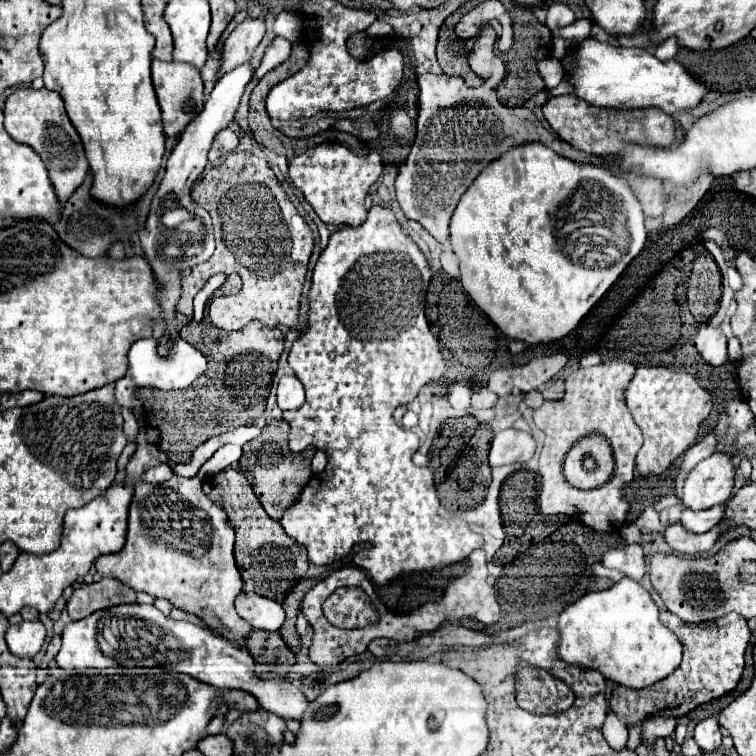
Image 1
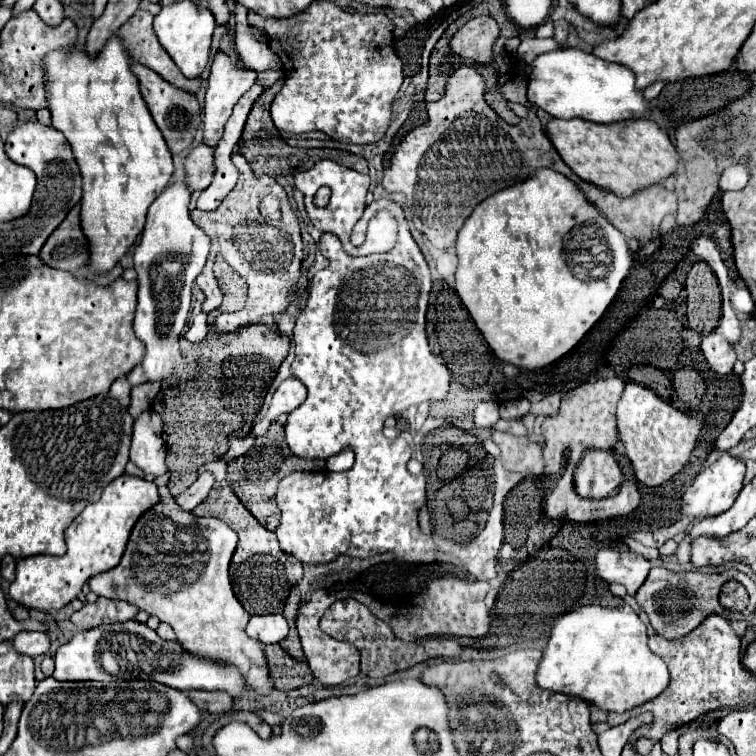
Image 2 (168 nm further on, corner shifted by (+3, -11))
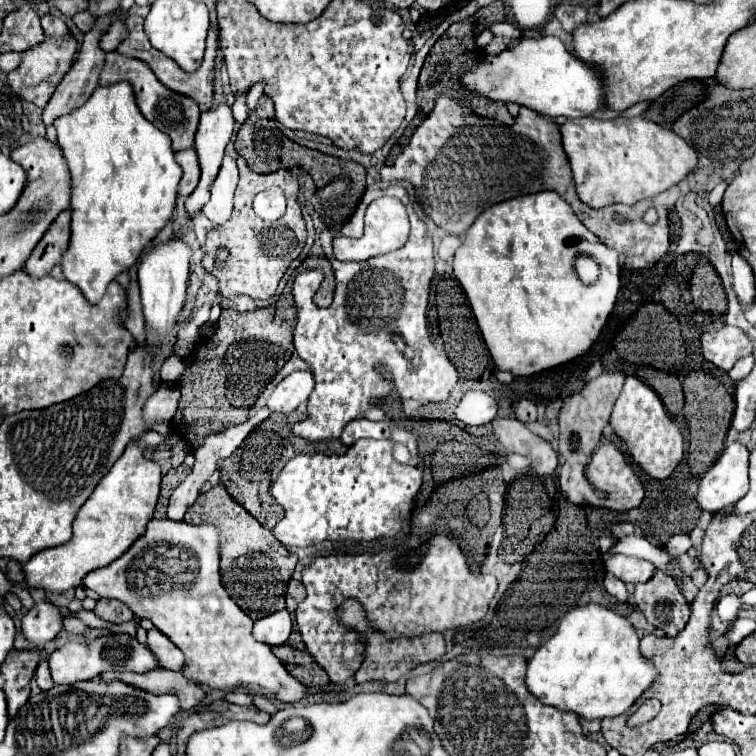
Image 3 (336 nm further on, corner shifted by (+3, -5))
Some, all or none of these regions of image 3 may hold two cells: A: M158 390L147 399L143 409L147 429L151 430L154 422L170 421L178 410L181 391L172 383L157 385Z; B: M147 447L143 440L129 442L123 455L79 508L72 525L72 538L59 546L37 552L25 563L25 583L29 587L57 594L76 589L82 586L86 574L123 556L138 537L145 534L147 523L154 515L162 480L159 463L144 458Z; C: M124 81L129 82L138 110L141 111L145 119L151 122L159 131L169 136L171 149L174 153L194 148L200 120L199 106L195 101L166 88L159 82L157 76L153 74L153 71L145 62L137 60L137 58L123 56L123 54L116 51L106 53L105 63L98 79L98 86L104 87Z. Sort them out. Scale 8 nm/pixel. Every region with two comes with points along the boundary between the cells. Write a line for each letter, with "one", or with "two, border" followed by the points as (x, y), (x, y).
A: one
B: one
C: one

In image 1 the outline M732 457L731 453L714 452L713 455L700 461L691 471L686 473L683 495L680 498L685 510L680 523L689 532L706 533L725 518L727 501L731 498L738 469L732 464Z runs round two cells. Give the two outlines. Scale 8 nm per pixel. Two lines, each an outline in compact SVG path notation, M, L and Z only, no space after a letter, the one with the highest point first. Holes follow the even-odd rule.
M714 452L713 455L700 461L691 471L686 473L683 495L680 498L685 508L701 511L702 509L727 503L731 498L732 487L734 487L734 479L738 469L732 464L732 457L731 453Z
M727 503L715 505L714 507L702 509L701 511L685 508L680 523L683 528L689 530L689 532L706 533L720 524L720 521L725 518L726 510Z

